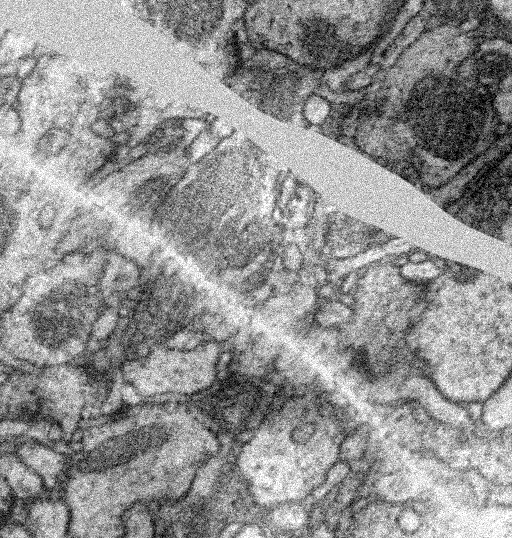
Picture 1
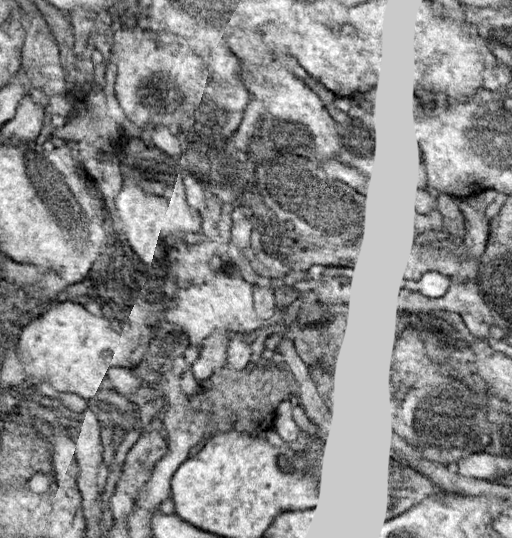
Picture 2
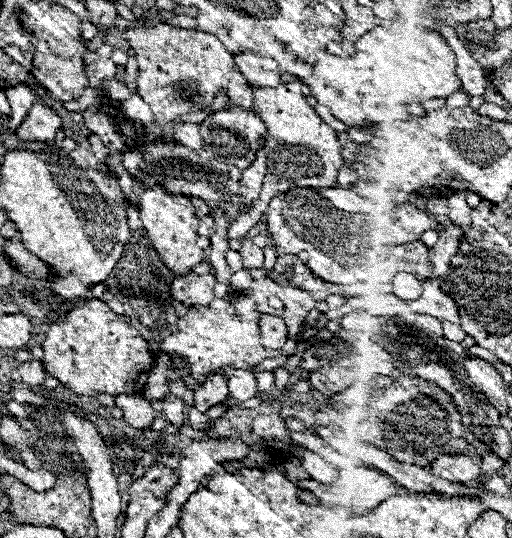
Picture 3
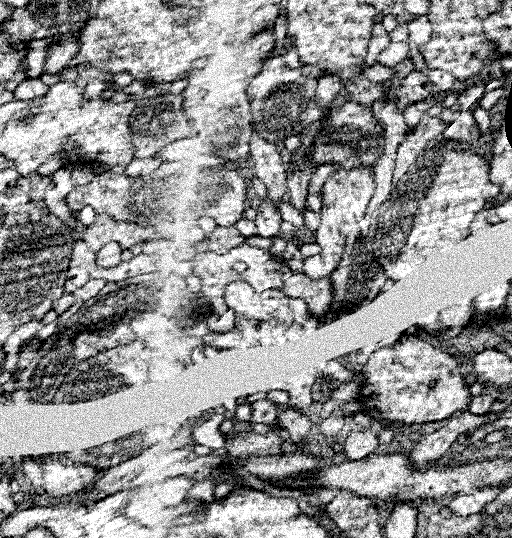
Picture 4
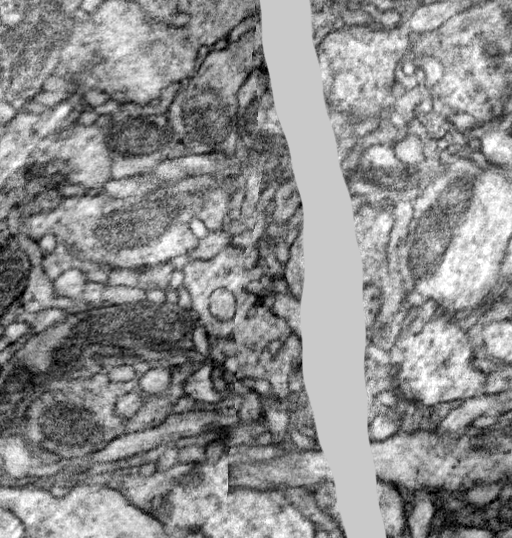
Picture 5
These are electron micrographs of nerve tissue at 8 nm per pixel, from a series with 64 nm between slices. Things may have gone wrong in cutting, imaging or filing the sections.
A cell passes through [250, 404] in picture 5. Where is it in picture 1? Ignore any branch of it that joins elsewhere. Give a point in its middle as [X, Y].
[332, 312]

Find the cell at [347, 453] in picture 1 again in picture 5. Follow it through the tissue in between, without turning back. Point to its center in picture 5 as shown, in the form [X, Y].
[378, 428]

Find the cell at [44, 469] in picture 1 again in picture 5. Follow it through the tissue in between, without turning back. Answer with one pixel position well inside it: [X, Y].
[499, 148]

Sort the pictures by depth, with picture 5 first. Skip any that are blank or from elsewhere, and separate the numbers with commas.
5, 4, 3, 2, 1

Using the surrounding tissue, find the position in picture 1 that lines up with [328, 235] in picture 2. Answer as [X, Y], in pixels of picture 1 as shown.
[249, 188]

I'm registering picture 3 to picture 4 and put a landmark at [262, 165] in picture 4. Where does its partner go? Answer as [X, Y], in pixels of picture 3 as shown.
[251, 193]

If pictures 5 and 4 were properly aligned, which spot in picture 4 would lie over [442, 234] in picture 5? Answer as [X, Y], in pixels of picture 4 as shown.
[403, 221]

